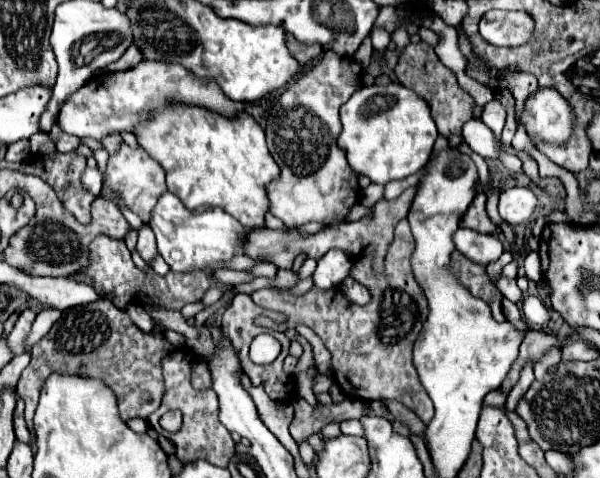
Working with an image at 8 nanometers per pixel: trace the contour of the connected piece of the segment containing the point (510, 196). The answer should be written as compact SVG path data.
M506 188L500 192L500 216L510 226L518 226L532 218L534 210L538 206L538 200L532 190L528 188Z

